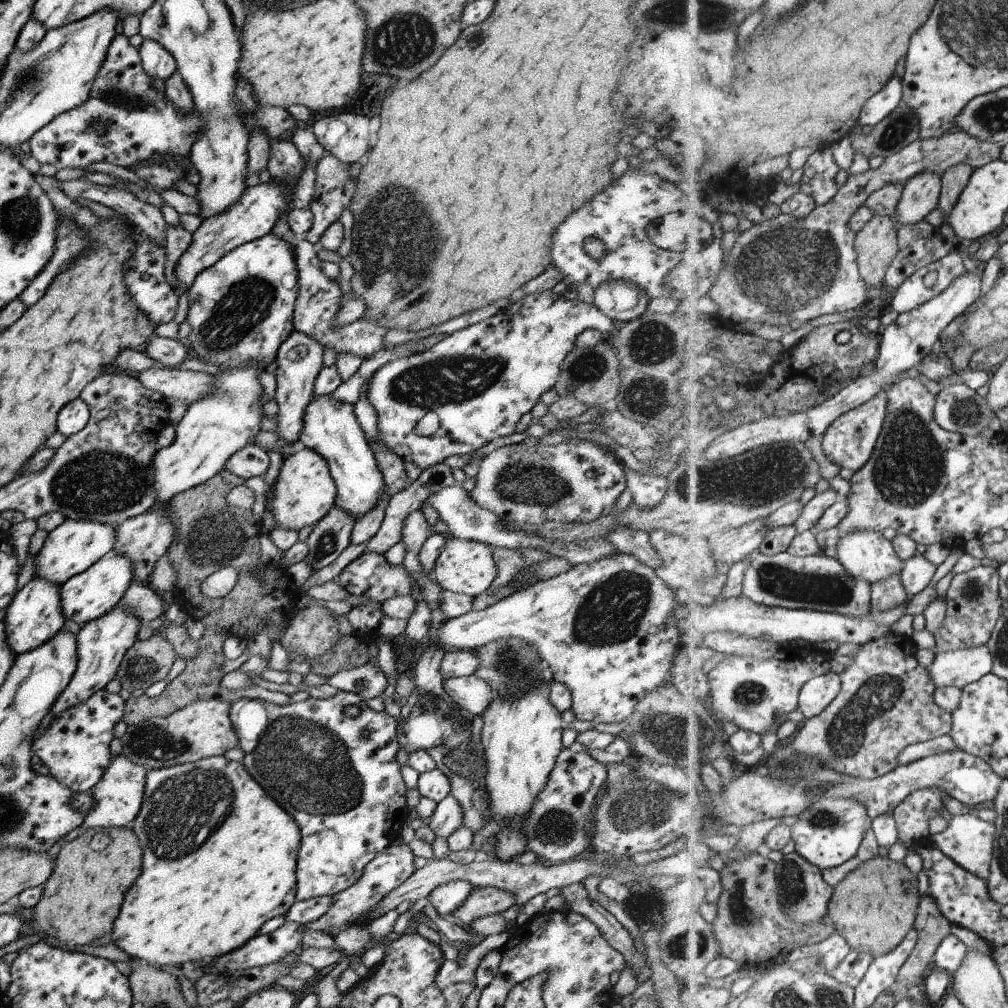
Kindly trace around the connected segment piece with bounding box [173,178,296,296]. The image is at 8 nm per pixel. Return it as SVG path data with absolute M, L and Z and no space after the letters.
M271 178L267 184L257 184L247 187L240 196L240 200L232 204L225 212L203 219L198 228L191 233L191 240L186 250L177 258L174 264L177 296L186 291L198 272L217 262L224 254L232 251L243 243L251 242L259 237L271 233L271 228L278 216L287 208L292 208L292 198L295 185L283 185Z

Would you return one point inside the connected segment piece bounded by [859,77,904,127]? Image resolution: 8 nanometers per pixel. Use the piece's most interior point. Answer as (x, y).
(877, 108)

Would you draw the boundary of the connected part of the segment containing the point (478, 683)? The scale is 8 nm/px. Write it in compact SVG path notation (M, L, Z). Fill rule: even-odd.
M476 676L448 678L442 682L445 694L461 709L474 715L483 714L483 710L493 700L489 685Z

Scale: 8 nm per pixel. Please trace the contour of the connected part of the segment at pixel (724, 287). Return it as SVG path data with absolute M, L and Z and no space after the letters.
M961 129L939 138L921 138L903 148L901 152L888 156L878 167L849 176L834 199L827 204L816 205L815 210L807 218L795 219L780 214L774 219L753 225L729 244L722 273L709 292L710 297L719 305L719 310L723 312L723 316L716 317L725 322L733 322L733 326L737 327L746 321L751 324L771 324L782 329L793 330L823 314L863 309L869 301L869 287L859 274L859 264L857 264L859 256L855 248L856 232L850 227L850 220L855 212L865 206L866 200L874 192L888 184L901 183L905 186L909 179L927 171L942 176L951 167L957 167L958 164L965 162L975 170L999 159L1002 147L1001 144L975 138Z

